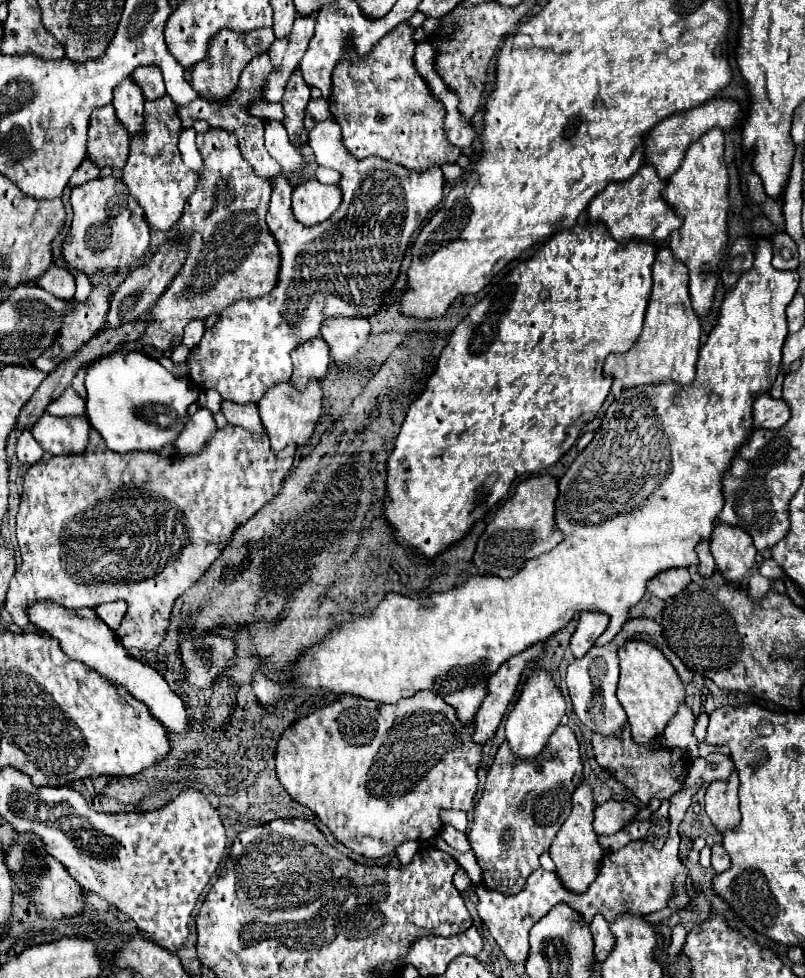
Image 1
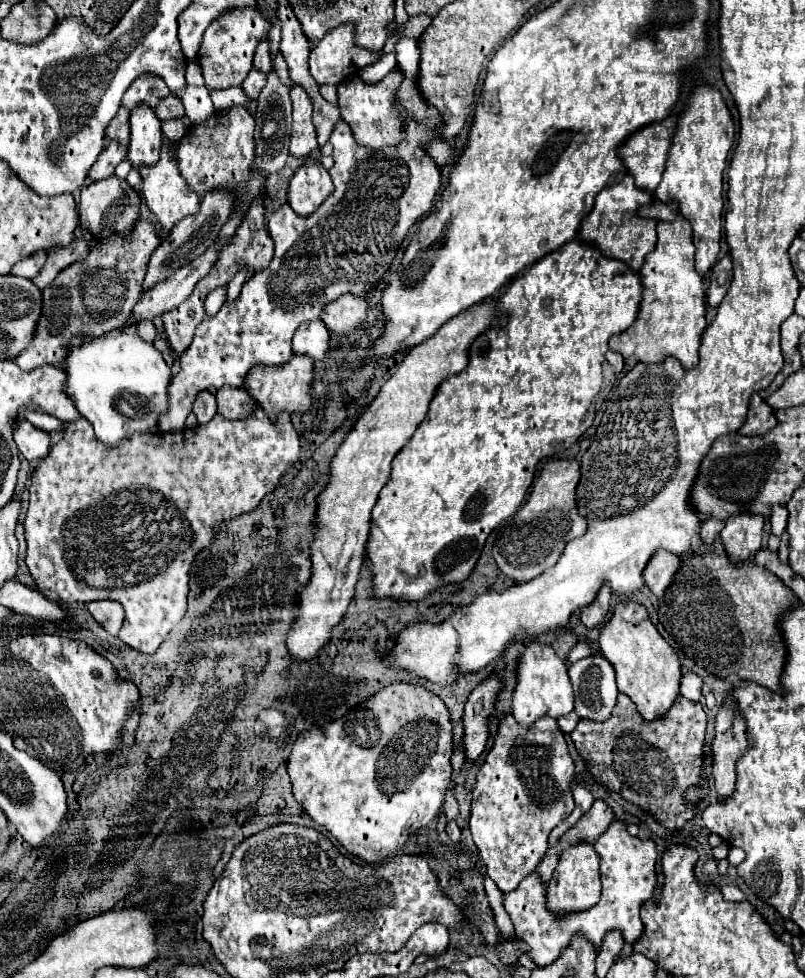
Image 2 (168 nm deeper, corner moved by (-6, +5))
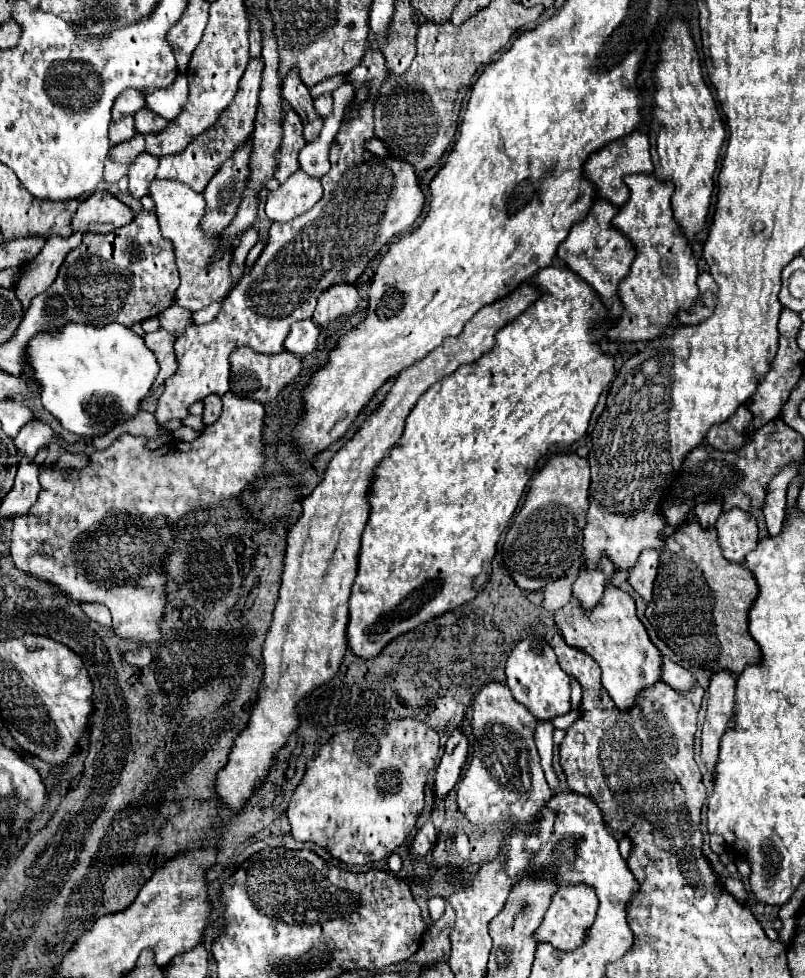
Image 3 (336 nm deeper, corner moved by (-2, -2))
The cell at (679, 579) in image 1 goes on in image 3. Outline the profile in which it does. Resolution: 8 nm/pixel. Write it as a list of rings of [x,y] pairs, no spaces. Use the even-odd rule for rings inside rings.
[[[646,549],[634,569],[630,569],[628,573],[628,583],[634,587],[634,591],[648,603],[652,597],[652,587],[654,587],[654,579],[658,575],[658,565],[660,565],[660,553],[654,549]]]

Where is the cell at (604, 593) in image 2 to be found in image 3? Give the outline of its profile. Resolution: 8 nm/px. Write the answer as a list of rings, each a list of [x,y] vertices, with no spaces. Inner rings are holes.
[[[602,561],[594,571],[580,571],[574,581],[572,595],[580,601],[582,611],[590,611],[598,605],[604,595],[606,583],[614,577],[614,567],[610,561]]]

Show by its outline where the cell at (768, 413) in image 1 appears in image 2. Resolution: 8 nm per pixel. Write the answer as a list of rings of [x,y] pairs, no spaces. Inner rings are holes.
[[[752,394],[746,422],[742,424],[738,434],[742,434],[742,436],[760,436],[760,434],[766,434],[768,430],[772,430],[774,426],[776,426],[774,410],[770,410],[770,406],[760,398],[760,394]]]

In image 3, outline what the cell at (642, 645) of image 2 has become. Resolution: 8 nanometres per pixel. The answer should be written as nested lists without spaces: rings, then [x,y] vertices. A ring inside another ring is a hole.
[[[612,583],[606,585],[602,601],[592,611],[580,611],[580,603],[572,599],[568,605],[556,611],[554,621],[568,645],[584,649],[596,659],[596,663],[602,669],[602,687],[614,699],[618,709],[632,709],[634,705],[638,705],[642,689],[660,681],[662,655],[650,641],[644,625],[640,623],[634,599],[628,593],[614,587]]]

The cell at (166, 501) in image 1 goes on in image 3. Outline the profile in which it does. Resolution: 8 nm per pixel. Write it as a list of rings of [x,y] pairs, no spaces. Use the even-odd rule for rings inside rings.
[[[226,393],[222,397],[224,411],[214,425],[208,425],[194,441],[174,439],[152,451],[146,447],[144,437],[120,435],[108,449],[90,455],[84,469],[60,469],[46,465],[40,471],[42,491],[32,509],[40,513],[28,513],[14,517],[14,529],[10,537],[10,553],[16,569],[32,575],[40,581],[60,585],[64,597],[78,603],[102,603],[110,609],[114,631],[122,639],[136,643],[158,643],[162,639],[160,623],[166,605],[166,569],[164,559],[174,543],[174,531],[178,521],[196,511],[196,503],[216,505],[220,499],[232,499],[242,495],[258,477],[266,465],[264,445],[264,419],[266,411],[260,401]]]

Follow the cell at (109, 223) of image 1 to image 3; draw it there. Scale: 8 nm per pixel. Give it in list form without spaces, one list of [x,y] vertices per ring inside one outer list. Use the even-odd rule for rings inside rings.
[[[100,189],[80,203],[72,219],[72,231],[110,233],[116,227],[128,225],[132,219],[134,219],[134,213],[128,205],[118,201],[106,189]]]

